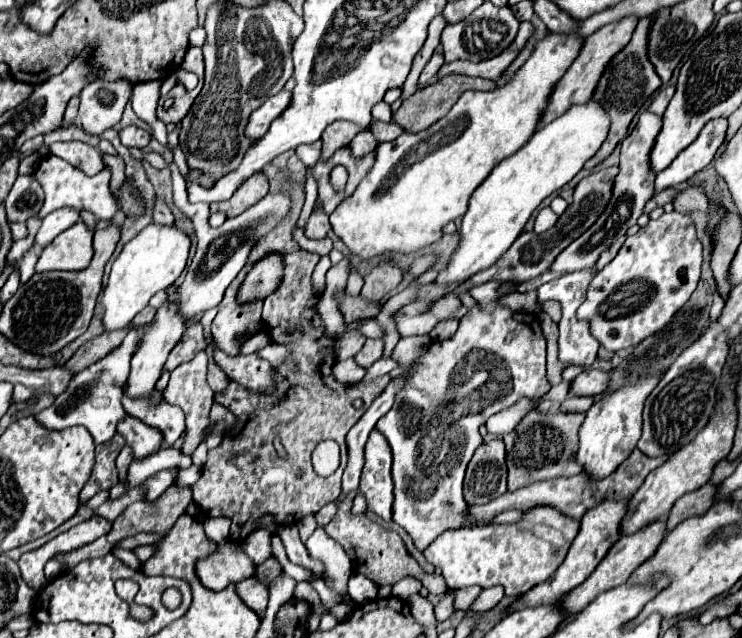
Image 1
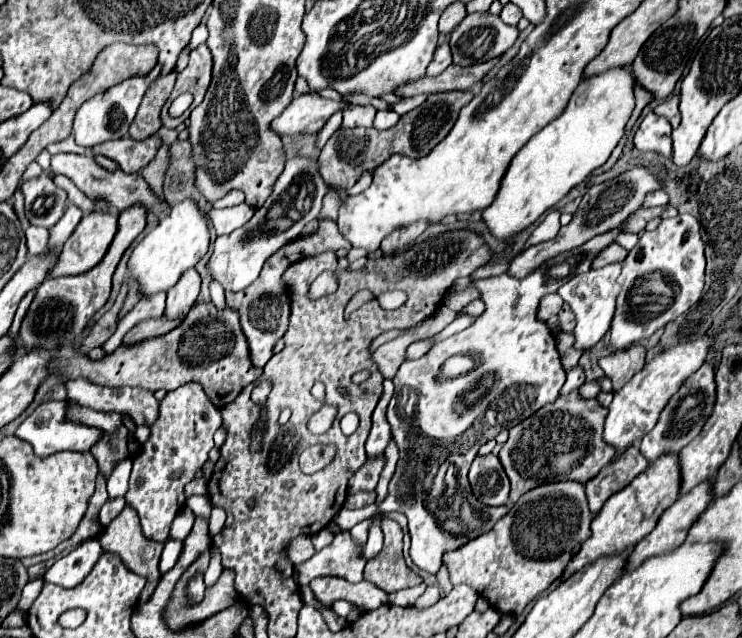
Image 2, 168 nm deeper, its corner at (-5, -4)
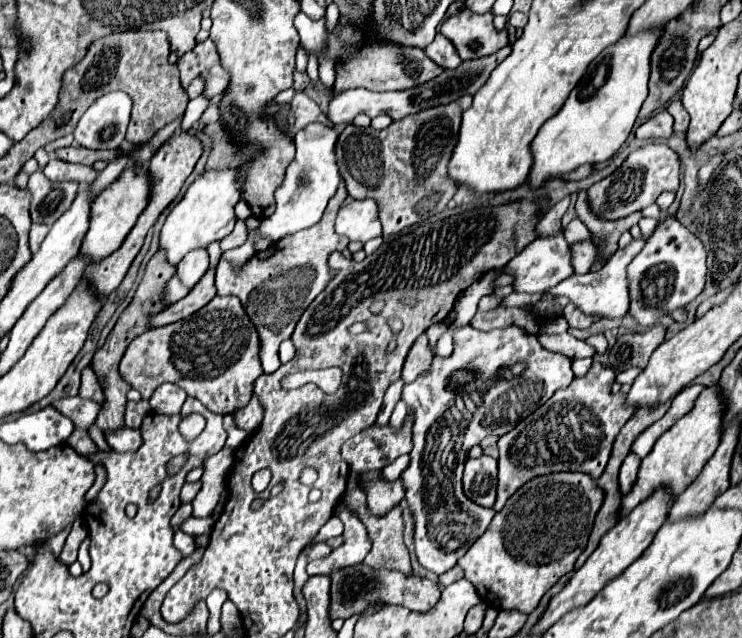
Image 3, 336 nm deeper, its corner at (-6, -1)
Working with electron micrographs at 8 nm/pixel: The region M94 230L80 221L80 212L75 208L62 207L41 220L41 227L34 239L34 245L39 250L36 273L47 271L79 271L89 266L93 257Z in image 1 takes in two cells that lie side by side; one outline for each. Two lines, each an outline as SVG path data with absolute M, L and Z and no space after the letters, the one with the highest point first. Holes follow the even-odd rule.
M62 207L47 214L41 220L41 227L34 239L34 245L37 250L43 249L44 245L50 244L58 234L65 232L68 228L72 228L79 221L80 212L75 208Z
M82 221L61 232L50 244L39 250L36 273L47 271L79 271L89 266L93 257L94 230Z

